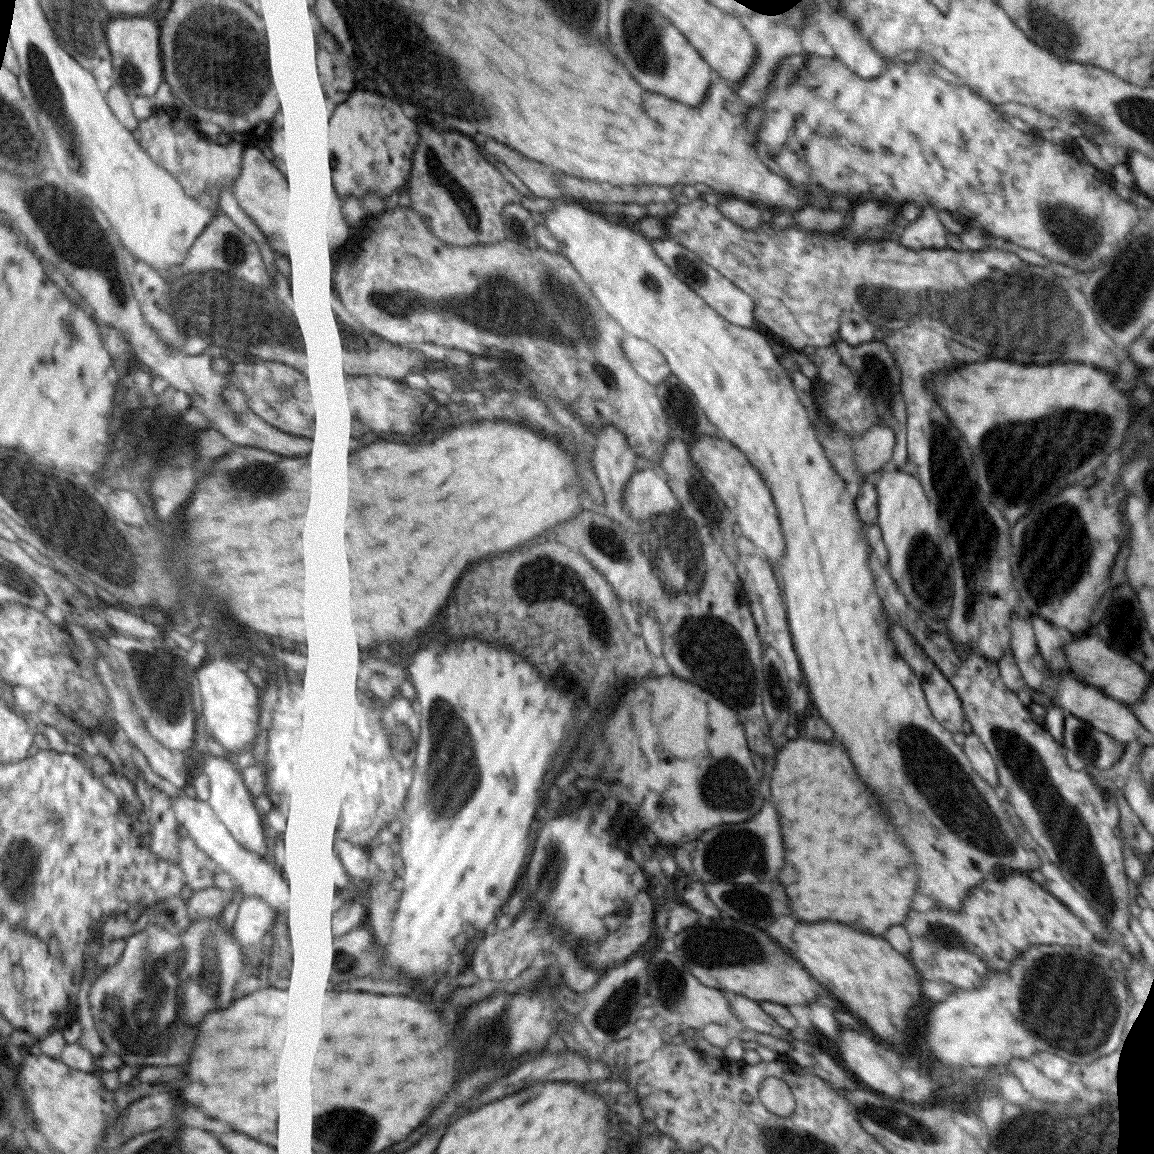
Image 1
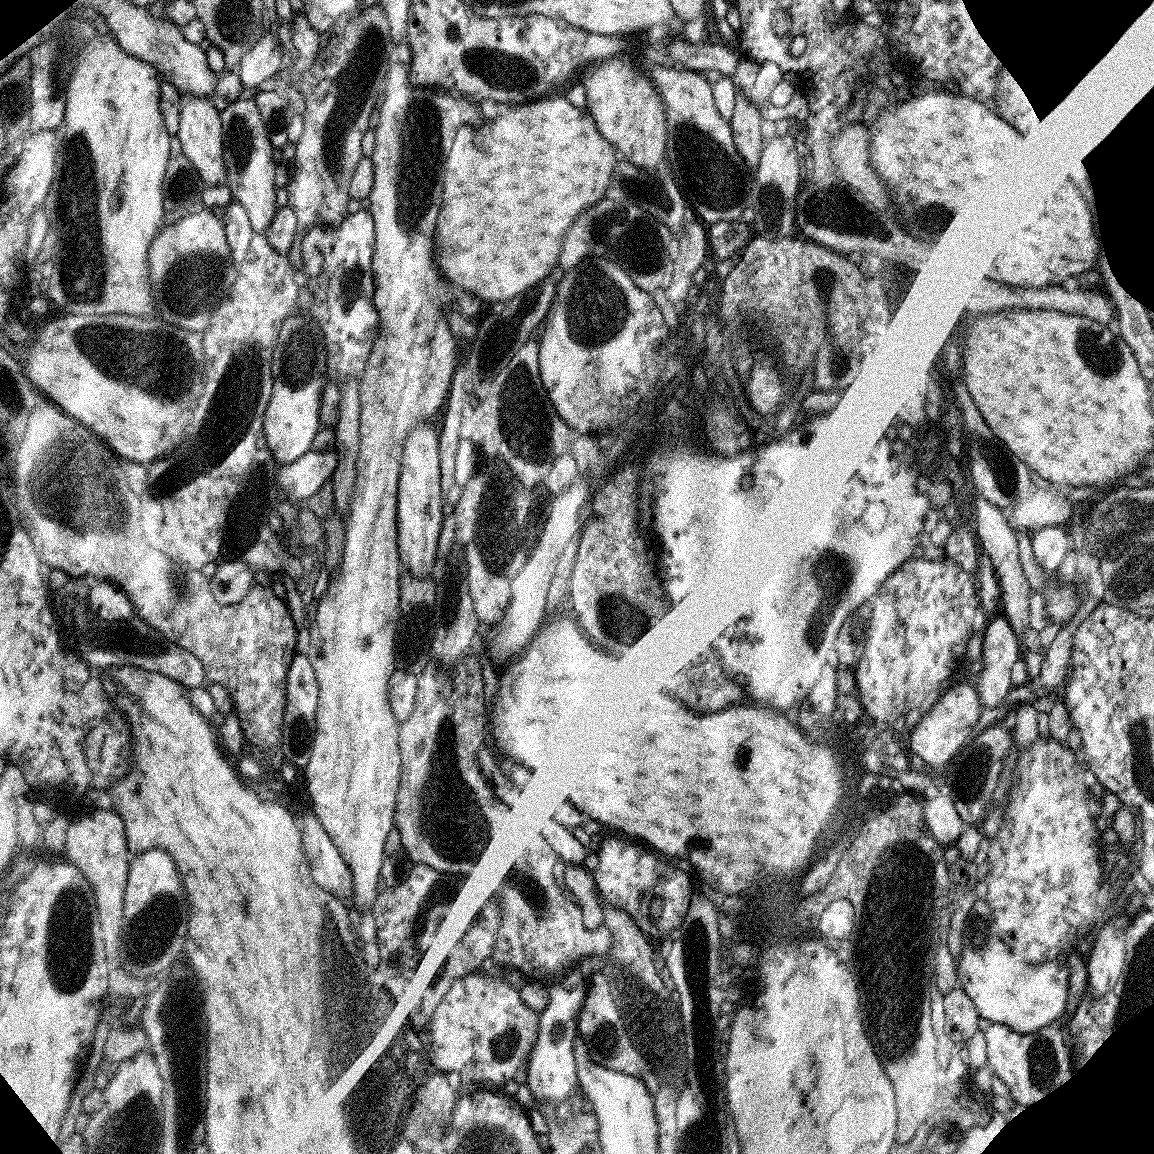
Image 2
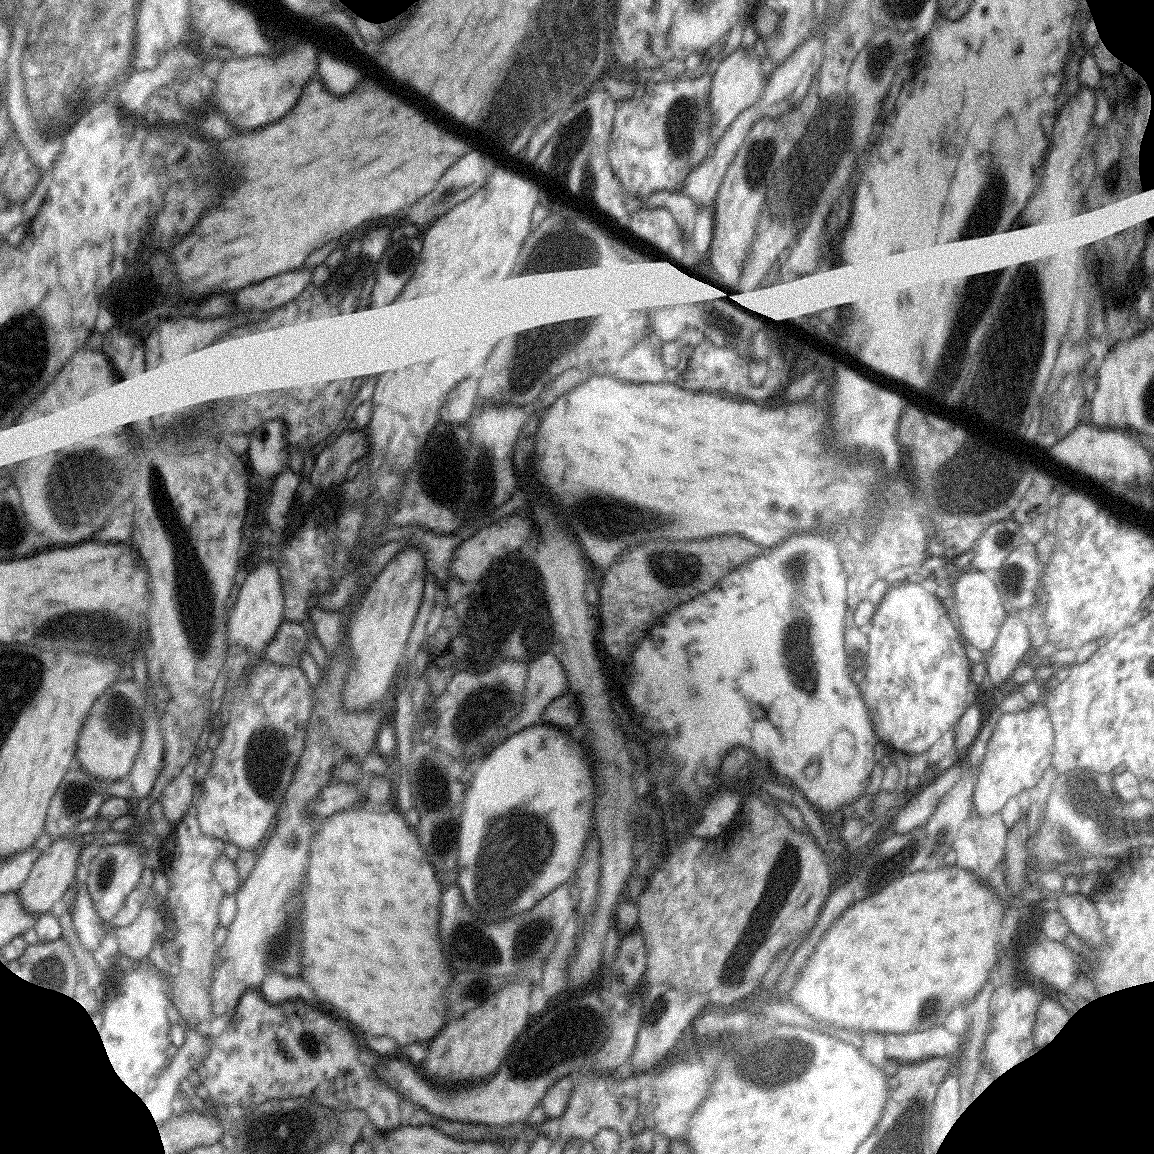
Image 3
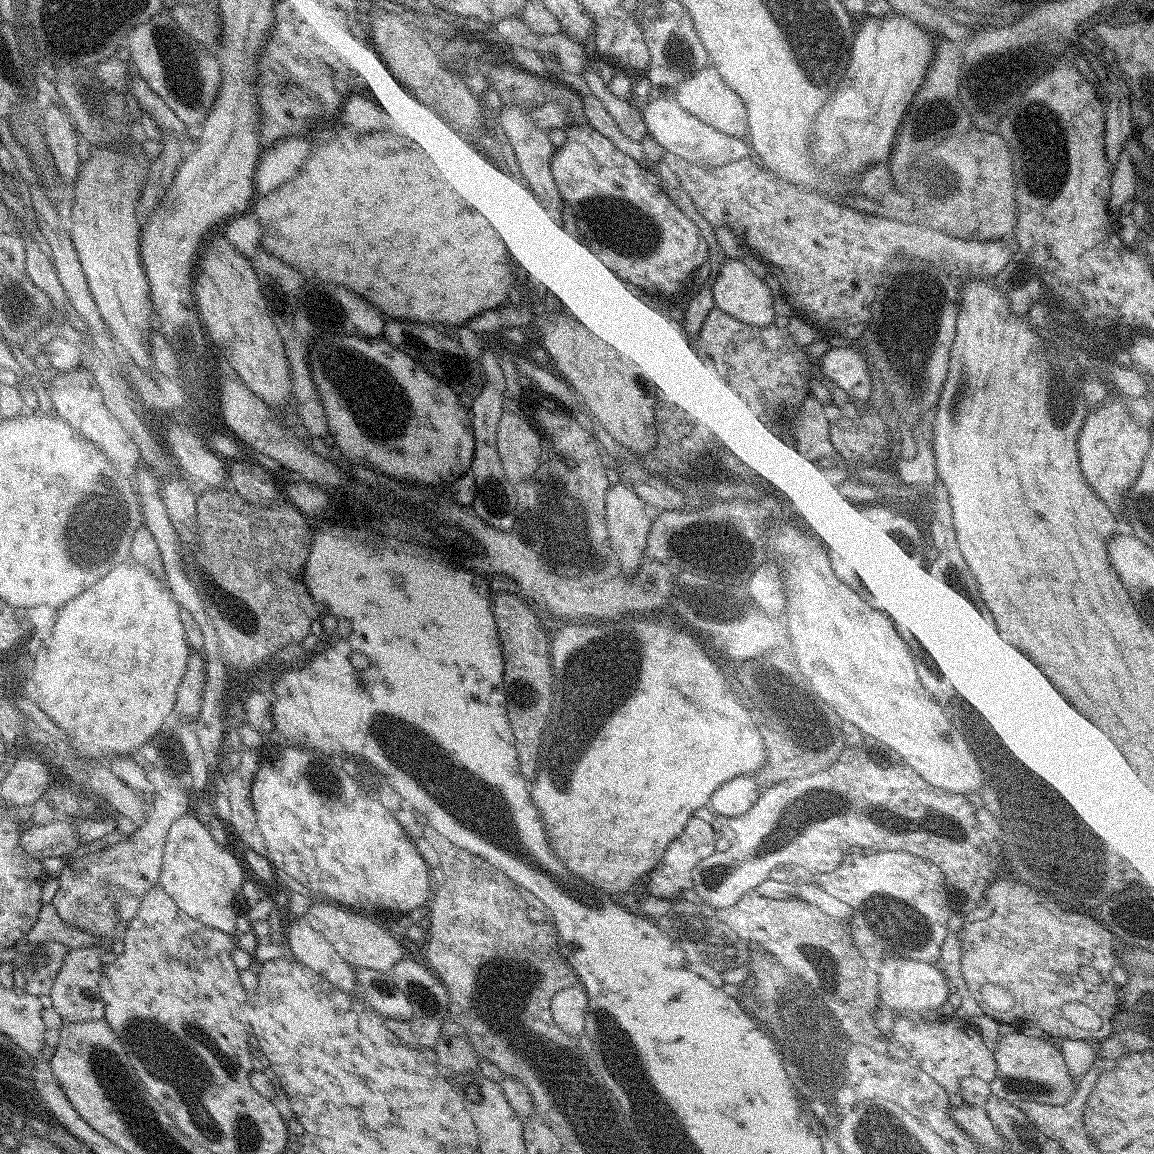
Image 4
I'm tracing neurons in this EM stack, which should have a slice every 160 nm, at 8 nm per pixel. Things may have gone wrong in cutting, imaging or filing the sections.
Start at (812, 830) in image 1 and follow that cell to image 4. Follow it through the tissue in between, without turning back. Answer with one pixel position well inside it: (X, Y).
(388, 218)

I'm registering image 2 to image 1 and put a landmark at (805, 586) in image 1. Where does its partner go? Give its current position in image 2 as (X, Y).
(417, 420)

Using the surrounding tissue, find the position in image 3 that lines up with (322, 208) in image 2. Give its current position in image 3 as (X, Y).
(212, 838)

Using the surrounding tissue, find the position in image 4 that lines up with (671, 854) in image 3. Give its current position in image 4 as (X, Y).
(305, 530)

